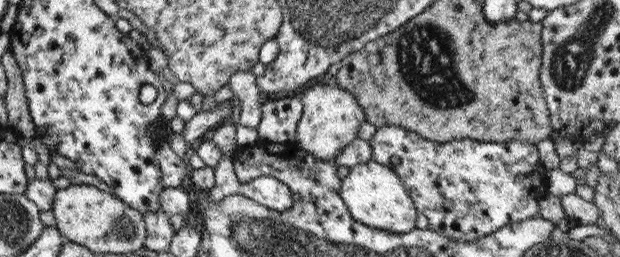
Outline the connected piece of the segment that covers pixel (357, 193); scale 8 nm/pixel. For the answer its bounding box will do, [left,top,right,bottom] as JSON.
[339,159,417,234]

